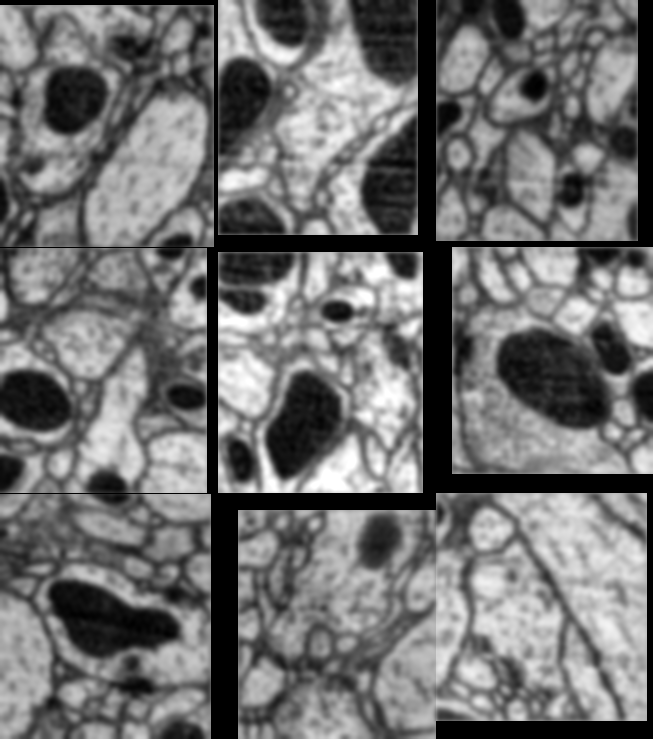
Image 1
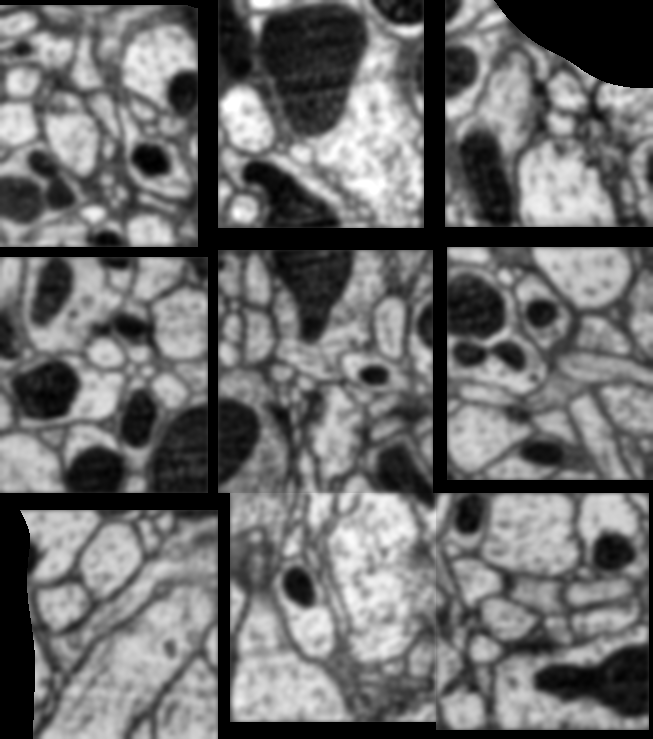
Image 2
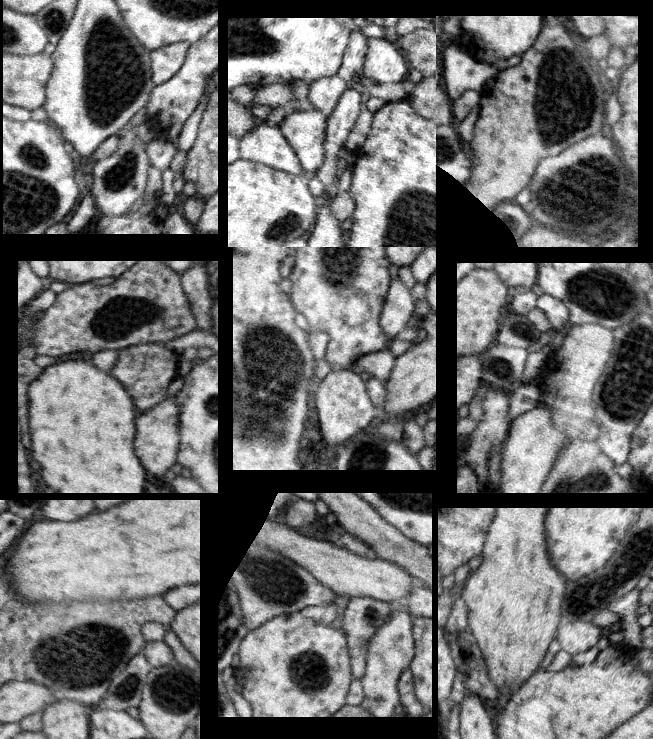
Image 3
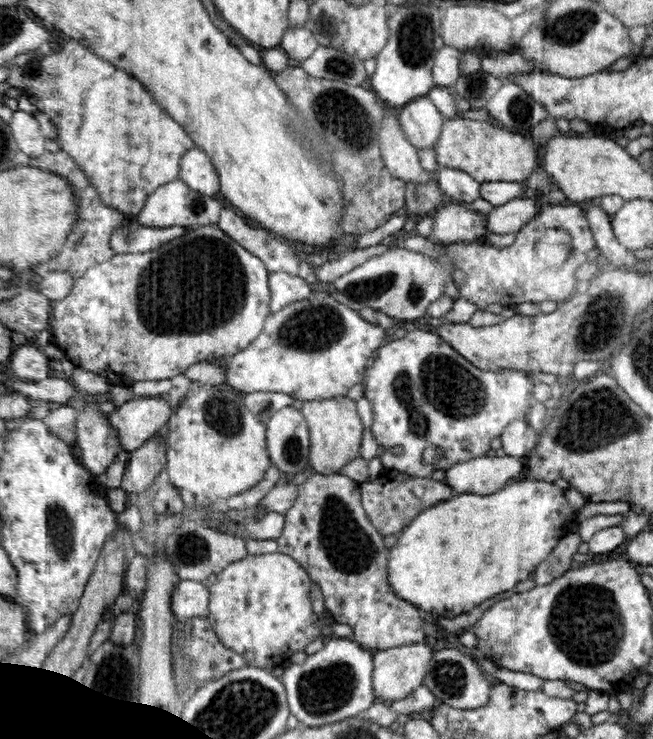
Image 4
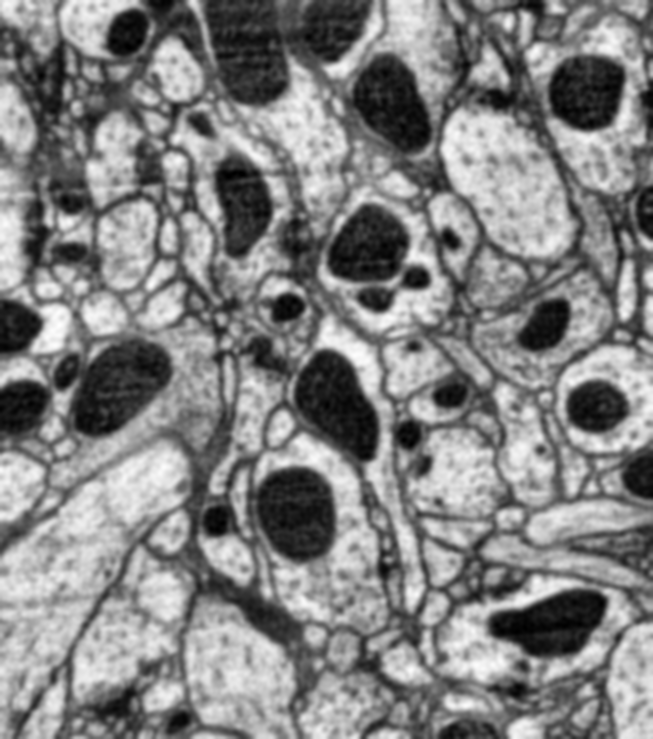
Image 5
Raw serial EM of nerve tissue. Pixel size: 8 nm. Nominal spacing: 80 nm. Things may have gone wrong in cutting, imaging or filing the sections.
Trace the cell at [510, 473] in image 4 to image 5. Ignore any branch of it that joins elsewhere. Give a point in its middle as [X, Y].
[454, 223]

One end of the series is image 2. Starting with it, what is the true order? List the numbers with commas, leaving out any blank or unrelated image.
2, 1, 5, 3, 4

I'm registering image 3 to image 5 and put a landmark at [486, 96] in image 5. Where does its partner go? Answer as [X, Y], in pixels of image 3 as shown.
[475, 56]

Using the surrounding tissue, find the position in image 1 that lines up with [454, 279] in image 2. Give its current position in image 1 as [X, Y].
[260, 209]

